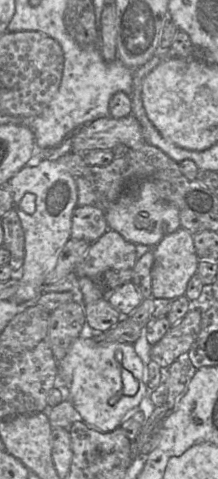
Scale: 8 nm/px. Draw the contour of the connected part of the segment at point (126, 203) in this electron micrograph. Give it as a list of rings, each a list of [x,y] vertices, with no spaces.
[[[132,181],[127,192],[105,211],[110,230],[121,234],[127,241],[154,248],[165,236],[181,227],[178,208],[157,195],[152,181]]]

